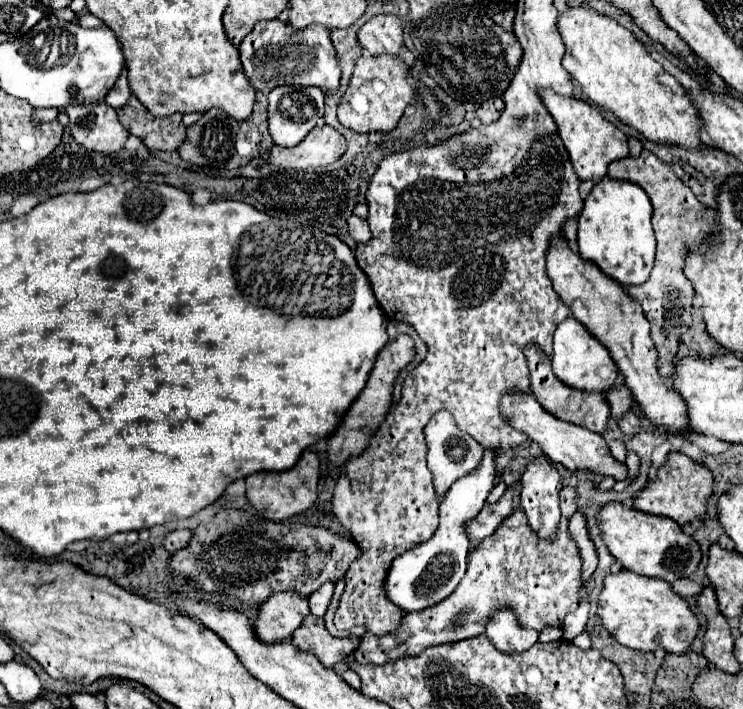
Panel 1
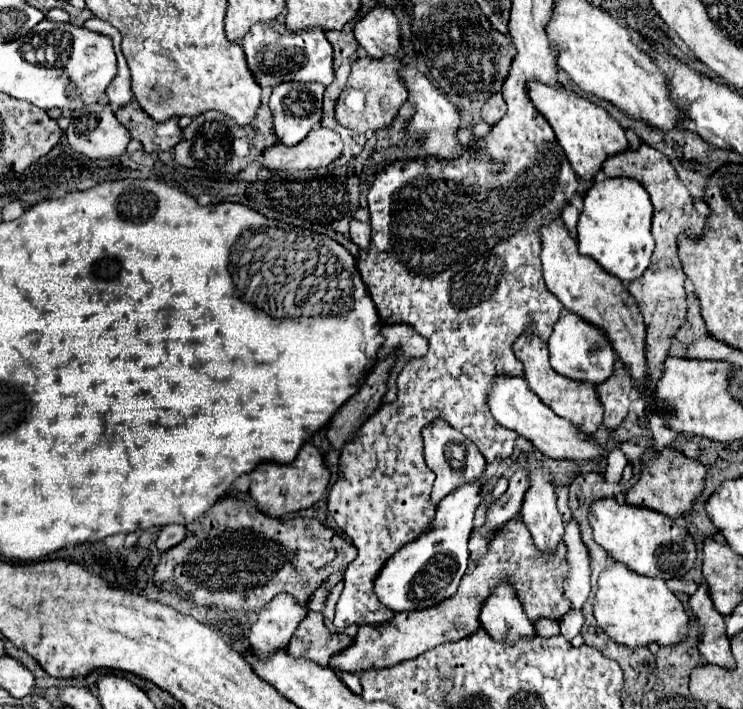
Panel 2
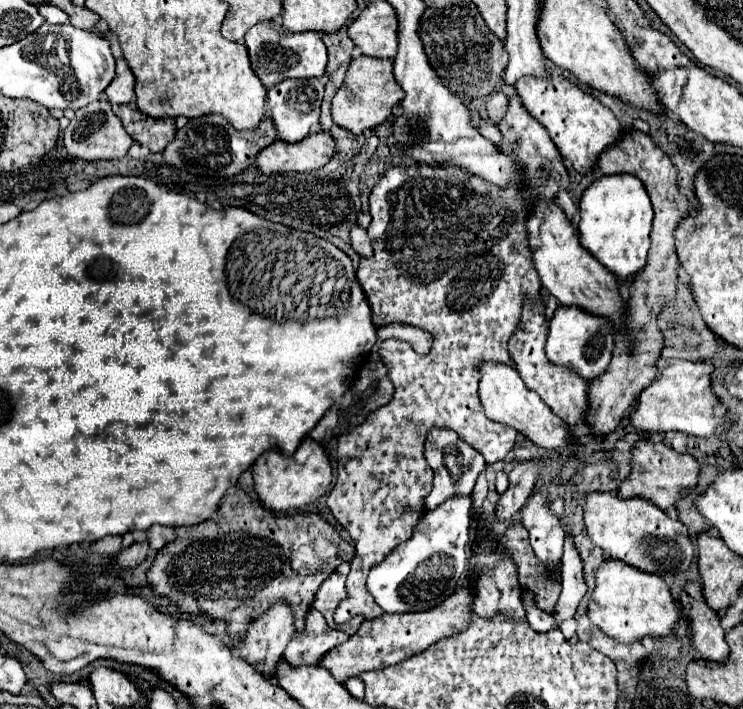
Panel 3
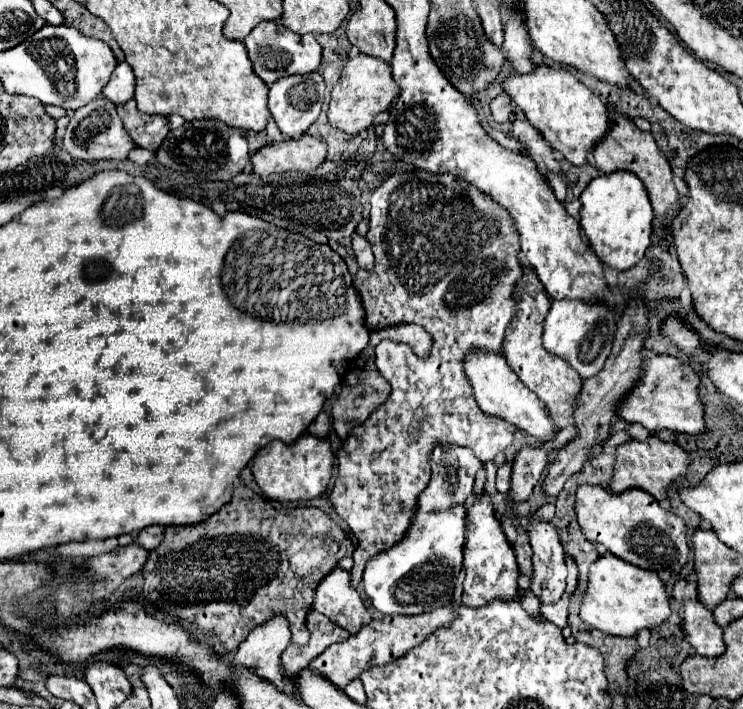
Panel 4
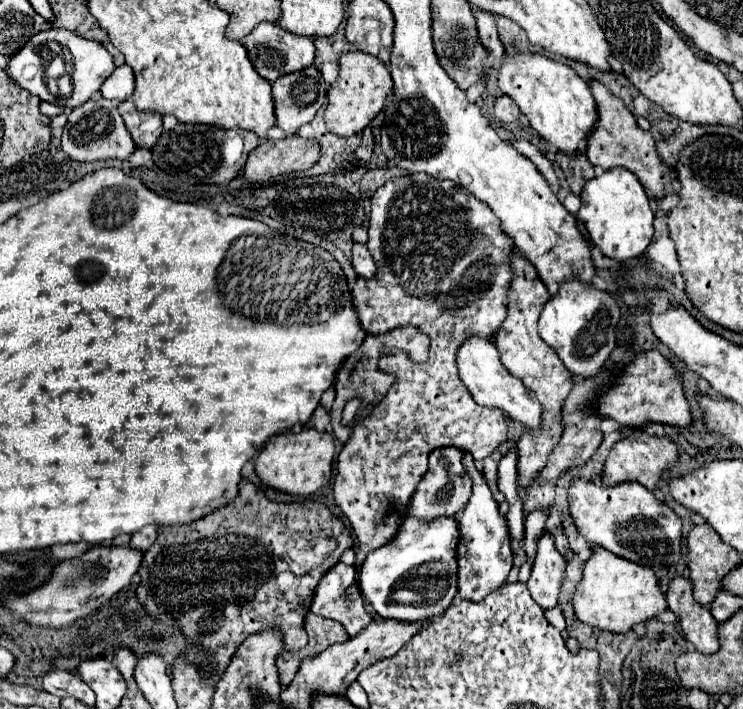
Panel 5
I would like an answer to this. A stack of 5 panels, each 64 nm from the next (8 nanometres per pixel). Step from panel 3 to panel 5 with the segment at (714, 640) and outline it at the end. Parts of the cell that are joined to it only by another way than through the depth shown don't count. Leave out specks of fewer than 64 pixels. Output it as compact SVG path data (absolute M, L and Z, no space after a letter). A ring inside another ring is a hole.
M678 576L670 582L666 600L668 608L680 618L686 640L702 654L714 654L718 644L718 624L708 608L692 598L692 580Z

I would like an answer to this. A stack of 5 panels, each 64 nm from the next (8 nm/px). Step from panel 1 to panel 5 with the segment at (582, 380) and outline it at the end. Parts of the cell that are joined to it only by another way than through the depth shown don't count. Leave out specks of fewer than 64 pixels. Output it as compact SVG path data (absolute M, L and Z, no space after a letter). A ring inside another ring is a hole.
M568 280L566 284L562 284L558 296L550 298L544 306L538 320L538 332L540 338L560 356L570 372L582 378L590 378L600 372L616 346L618 320L620 308L610 294L600 292L592 284Z

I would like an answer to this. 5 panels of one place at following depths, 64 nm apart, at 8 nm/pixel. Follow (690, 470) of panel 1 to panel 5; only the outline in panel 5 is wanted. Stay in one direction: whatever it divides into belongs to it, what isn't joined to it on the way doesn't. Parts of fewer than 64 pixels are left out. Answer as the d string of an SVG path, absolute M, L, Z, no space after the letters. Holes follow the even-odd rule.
M642 432L642 436L632 436L632 438L622 438L616 442L610 450L610 456L604 466L604 476L602 484L604 486L618 486L624 482L638 482L648 490L658 488L658 480L662 478L662 472L672 468L680 458L678 446L670 438L658 438L658 436L648 436Z

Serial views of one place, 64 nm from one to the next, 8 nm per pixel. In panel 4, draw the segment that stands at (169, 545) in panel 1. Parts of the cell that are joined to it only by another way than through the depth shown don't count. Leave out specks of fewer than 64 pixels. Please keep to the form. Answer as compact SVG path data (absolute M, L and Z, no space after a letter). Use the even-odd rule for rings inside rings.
M148 526L148 528L144 528L140 532L136 544L144 546L146 550L152 550L152 548L156 548L162 542L162 538L164 538L164 528L162 526Z

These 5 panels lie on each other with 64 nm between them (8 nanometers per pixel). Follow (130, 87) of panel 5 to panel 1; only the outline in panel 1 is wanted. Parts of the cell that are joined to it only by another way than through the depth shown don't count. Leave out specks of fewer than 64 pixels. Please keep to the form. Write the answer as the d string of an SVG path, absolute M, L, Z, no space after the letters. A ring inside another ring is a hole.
M126 70L122 72L120 80L116 82L116 88L112 88L106 96L106 102L112 106L112 108L122 108L130 98L130 88L128 88L128 80L126 80Z

